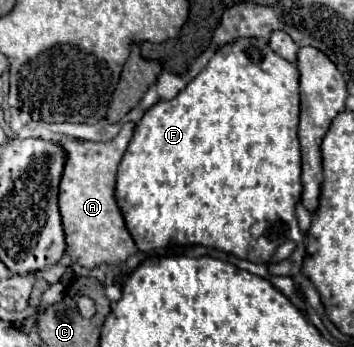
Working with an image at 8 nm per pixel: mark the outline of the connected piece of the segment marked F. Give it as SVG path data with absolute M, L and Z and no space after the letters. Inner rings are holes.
M238 38L236 42L228 42L222 48L214 52L210 62L204 66L204 70L184 88L178 92L176 98L172 100L160 100L156 102L140 120L130 146L124 154L124 160L118 166L118 176L116 176L116 202L118 208L124 216L126 228L132 234L136 246L140 252L152 252L156 248L164 248L170 244L200 244L201 246L218 248L224 252L232 252L234 256L250 262L268 262L270 256L274 254L276 248L288 240L296 242L296 246L304 248L304 236L298 228L296 220L296 204L300 202L302 194L302 182L300 182L300 143L298 140L298 123L300 114L299 96L299 72L294 64L288 60L280 58L270 50L266 42L258 42L256 38ZM258 222L266 222L266 230L254 238L250 228Z

